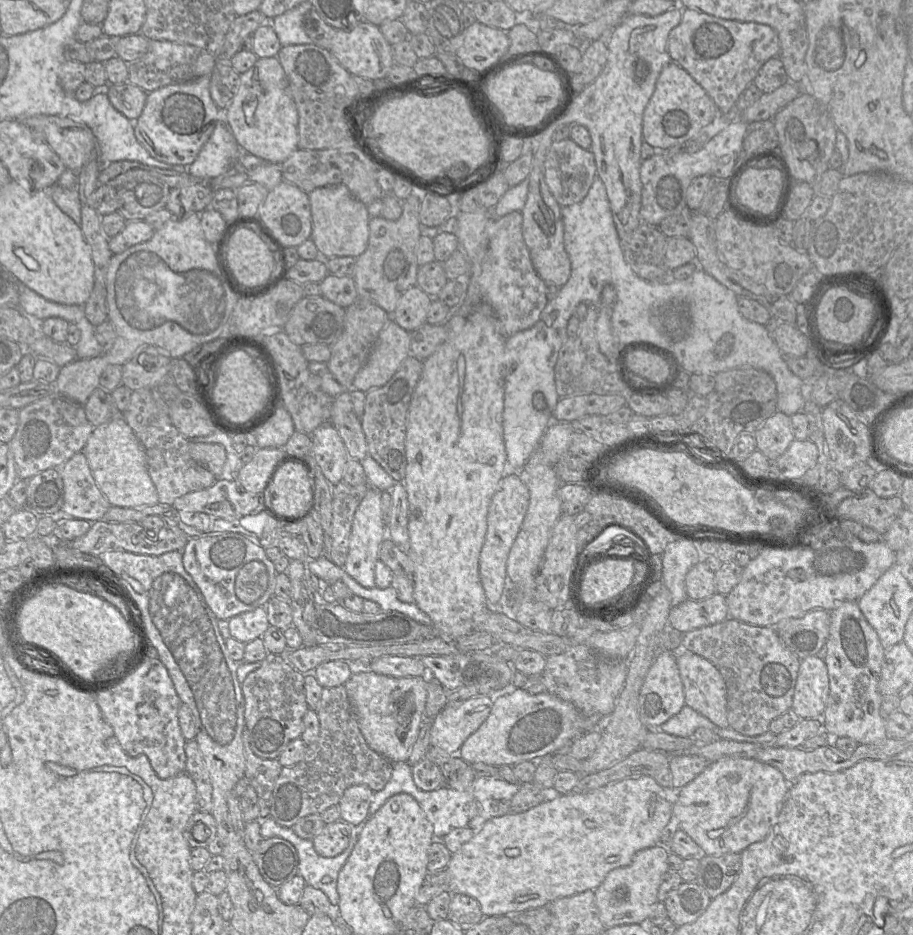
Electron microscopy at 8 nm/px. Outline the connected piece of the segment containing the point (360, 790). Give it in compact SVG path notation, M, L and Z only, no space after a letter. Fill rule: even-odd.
M353 785L347 788L340 801L340 818L354 826L364 822L369 815L369 808L374 791L366 785Z

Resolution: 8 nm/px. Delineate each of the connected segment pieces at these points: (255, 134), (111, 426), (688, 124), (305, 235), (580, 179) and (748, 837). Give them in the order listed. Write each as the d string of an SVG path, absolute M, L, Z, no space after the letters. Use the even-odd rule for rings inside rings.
M277 56L258 58L252 68L240 74L240 86L224 111L224 120L242 151L266 162L281 164L298 149L298 111Z
M120 415L94 428L81 452L87 459L96 485L111 506L133 508L159 503L156 487L147 470L146 451Z
M673 60L661 71L644 113L643 140L653 147L668 149L684 143L713 123L719 127L728 124L726 114L721 114L705 89L679 64Z
M285 180L267 192L256 218L261 227L267 231L284 249L298 247L310 238L312 217L309 193Z
M570 137L554 141L544 162L544 178L555 200L561 207L581 202L587 195L596 175L592 151L583 149Z
M722 758L715 762L711 762L707 765L707 767L697 776L695 777L691 782L689 782L686 786L683 788L677 790L676 792L673 790L673 807L672 807L672 813L673 813L673 823L680 829L682 829L684 832L686 832L702 849L702 855L724 855L726 853L741 853L745 848L747 848L749 845L759 842L762 839L766 838L768 834L771 832L773 826L777 822L777 818L779 816L779 813L781 811L781 808L784 804L784 801L787 797L788 791L789 791L790 785L784 778L783 774L775 767L765 764L755 758Z

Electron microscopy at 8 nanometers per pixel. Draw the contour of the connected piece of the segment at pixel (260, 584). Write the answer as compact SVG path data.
M240 533L190 538L182 550L182 561L218 620L266 605L274 596L277 572L273 562L262 546Z

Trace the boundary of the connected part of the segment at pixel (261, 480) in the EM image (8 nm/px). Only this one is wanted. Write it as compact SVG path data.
M259 448L252 460L244 464L235 475L239 488L258 496L276 463L284 454L284 448Z

